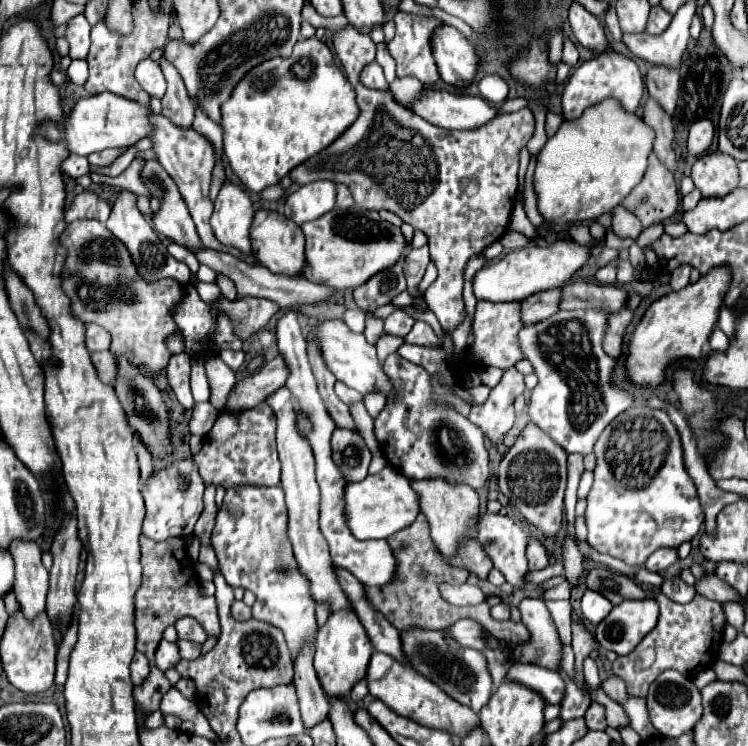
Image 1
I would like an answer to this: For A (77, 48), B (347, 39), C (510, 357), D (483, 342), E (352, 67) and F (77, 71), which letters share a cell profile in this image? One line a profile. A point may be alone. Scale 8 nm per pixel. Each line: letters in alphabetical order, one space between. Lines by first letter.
A
B E
C D
F

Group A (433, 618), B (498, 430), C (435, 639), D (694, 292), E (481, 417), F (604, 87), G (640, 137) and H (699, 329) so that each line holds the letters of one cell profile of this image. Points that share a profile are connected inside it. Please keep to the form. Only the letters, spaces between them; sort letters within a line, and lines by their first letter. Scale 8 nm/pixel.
A
B E
C
D H
F
G

